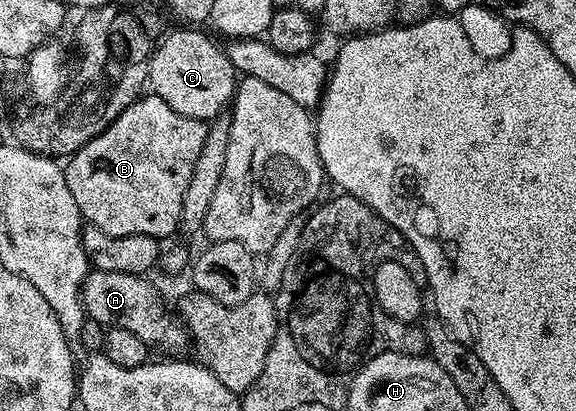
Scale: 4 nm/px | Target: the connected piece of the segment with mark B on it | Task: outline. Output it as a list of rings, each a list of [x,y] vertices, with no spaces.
[[[142,95],[132,101],[115,123],[88,143],[89,169],[93,172],[89,181],[94,190],[85,190],[84,152],[72,154],[64,166],[67,187],[71,187],[82,218],[99,227],[99,231],[107,231],[107,235],[151,235],[164,239],[176,234],[184,196],[208,129],[206,122],[171,111],[155,95]]]

